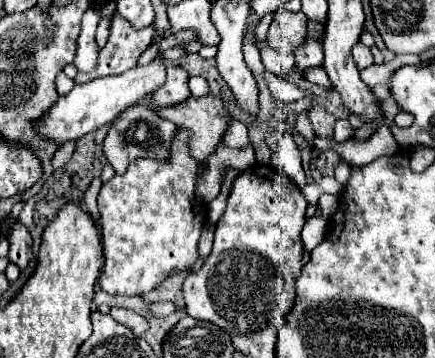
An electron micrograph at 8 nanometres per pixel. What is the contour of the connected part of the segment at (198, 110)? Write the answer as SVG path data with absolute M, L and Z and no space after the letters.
M153 95L145 97L145 105L151 107L155 113L159 113L159 117L165 117L167 121L173 121L179 127L185 127L191 131L191 155L197 161L207 161L207 157L217 149L217 145L221 143L221 137L225 133L227 123L231 121L231 115L225 111L223 103L217 97L205 95L205 97L189 97L187 101L183 101L183 105L171 105L171 109L155 109L155 105L151 105Z

